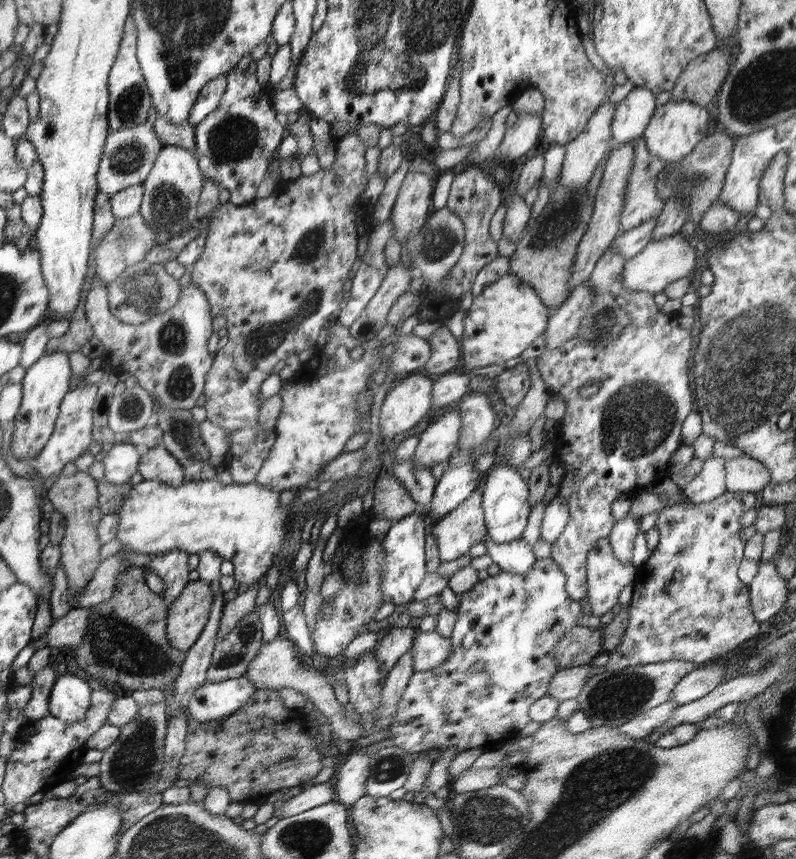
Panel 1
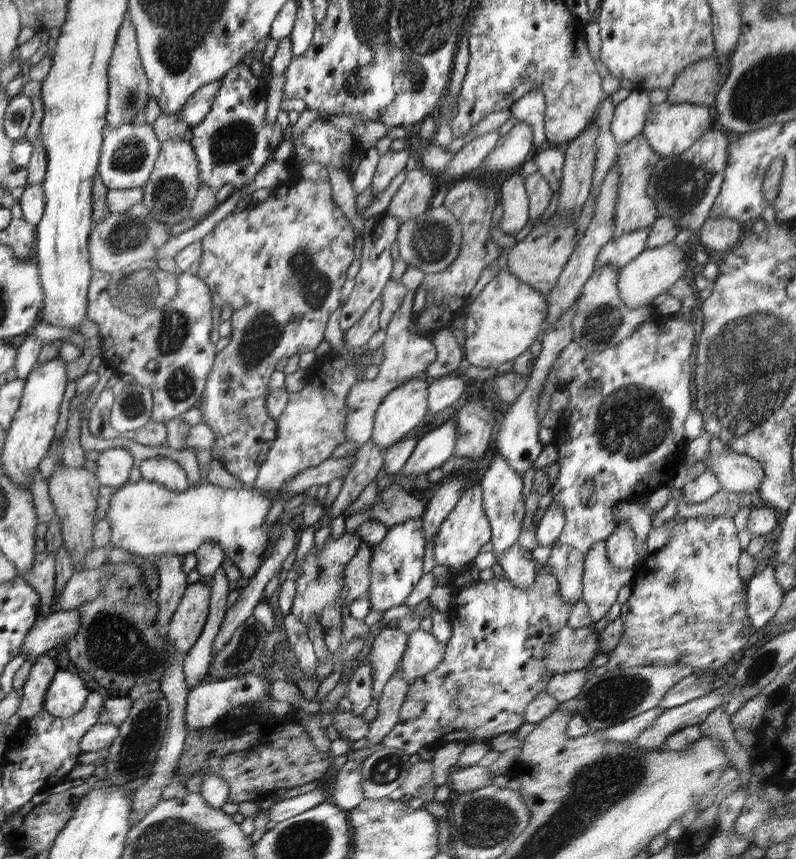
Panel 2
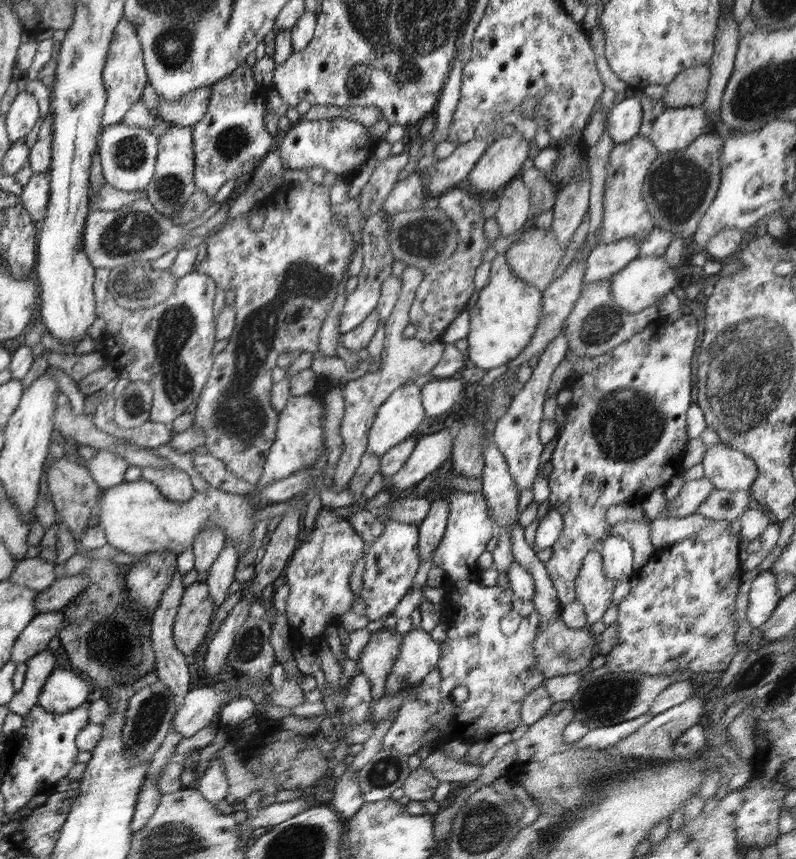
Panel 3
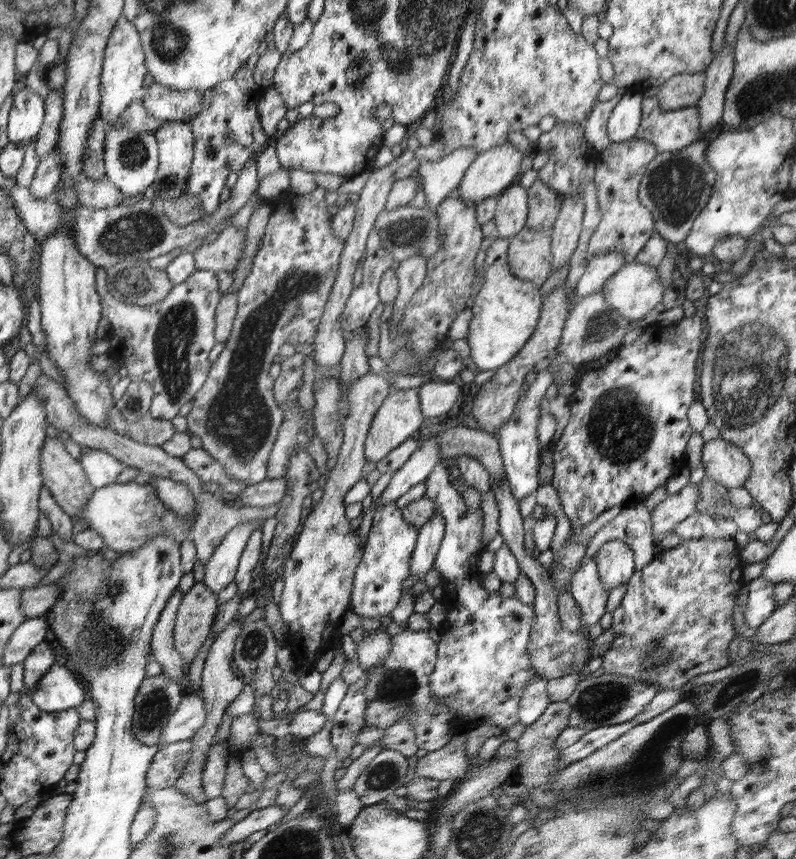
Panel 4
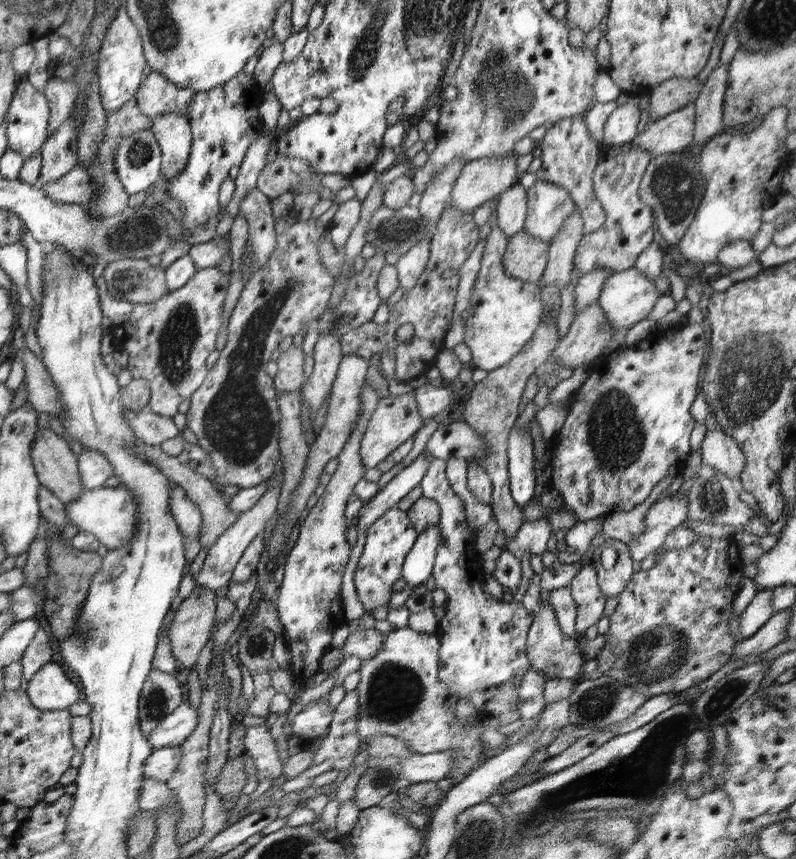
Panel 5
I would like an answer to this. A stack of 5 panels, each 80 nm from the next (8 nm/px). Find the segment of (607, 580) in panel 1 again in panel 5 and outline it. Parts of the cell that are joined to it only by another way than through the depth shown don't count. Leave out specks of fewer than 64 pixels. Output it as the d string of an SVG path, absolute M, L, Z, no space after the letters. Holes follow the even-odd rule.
M584 564L569 584L577 604L576 630L585 630L604 617L607 596L600 592L597 572L592 564Z

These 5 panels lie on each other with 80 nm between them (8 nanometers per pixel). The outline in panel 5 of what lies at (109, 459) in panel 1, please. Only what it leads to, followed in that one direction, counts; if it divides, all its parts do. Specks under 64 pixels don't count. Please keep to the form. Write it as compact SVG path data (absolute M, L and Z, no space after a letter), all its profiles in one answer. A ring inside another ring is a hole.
M83 450L77 456L77 463L81 473L82 484L88 490L104 486L106 478L114 476L113 465L98 450Z

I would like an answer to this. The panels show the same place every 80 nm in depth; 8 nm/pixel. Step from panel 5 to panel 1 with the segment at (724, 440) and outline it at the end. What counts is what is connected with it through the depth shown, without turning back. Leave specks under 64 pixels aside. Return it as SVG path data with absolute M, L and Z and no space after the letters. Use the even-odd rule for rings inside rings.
M744 455L725 460L726 484L730 492L760 492L771 478L762 461Z

